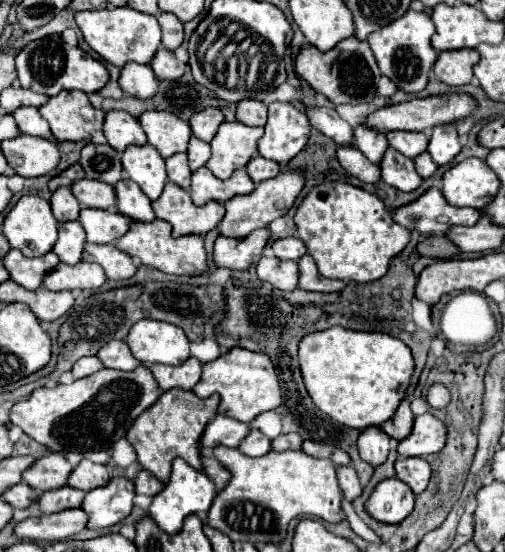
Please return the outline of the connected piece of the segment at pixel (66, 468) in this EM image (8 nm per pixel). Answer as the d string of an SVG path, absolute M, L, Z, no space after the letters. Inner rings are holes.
M46 453L22 473L22 479L34 489L48 491L66 485L70 471L72 465L66 461L66 457L62 457L60 453Z

